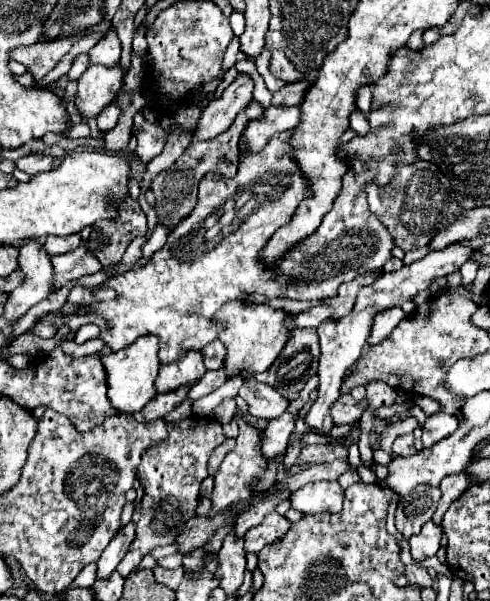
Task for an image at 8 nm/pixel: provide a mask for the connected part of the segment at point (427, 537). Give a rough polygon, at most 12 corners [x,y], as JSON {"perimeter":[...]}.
{"perimeter":[[428,521],[410,537],[412,557],[434,557],[440,549],[442,527]]}

